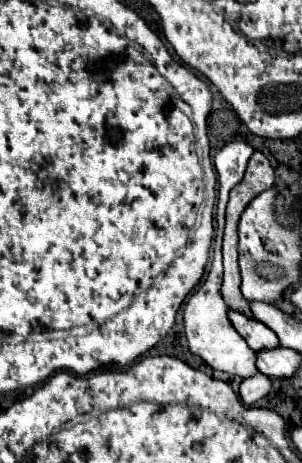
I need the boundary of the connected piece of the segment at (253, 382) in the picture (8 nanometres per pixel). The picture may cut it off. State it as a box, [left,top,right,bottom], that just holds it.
[239,373,271,405]

